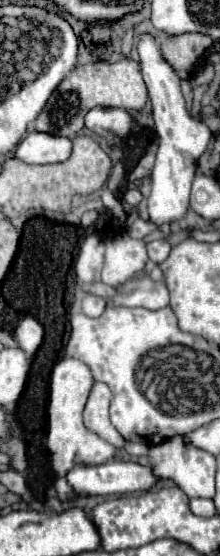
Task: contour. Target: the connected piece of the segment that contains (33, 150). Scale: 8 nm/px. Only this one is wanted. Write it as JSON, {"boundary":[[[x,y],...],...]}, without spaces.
{"boundary":[[[32,131],[20,141],[16,157],[26,163],[62,163],[70,157],[70,151],[72,151],[70,139]]]}

